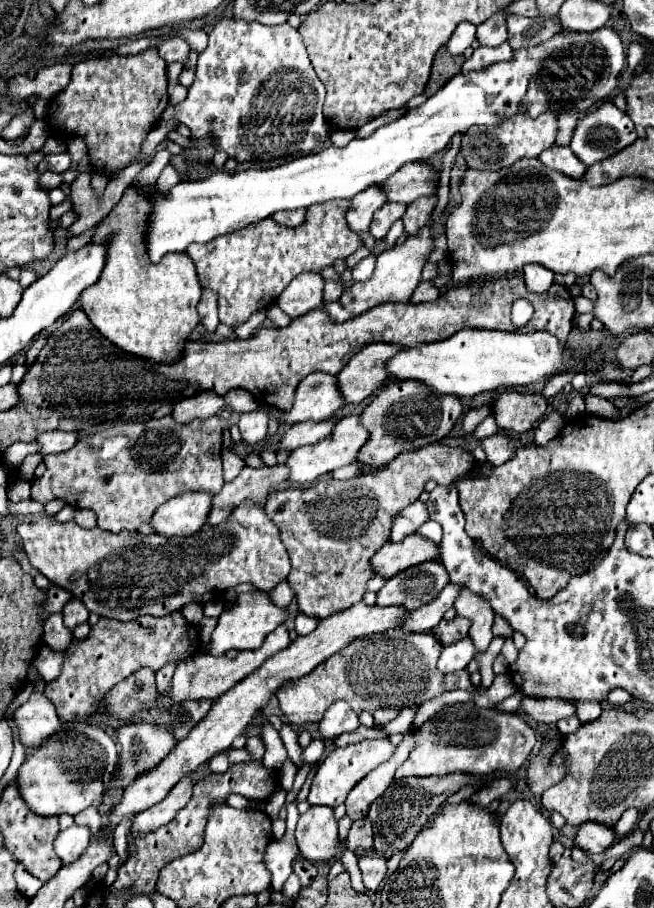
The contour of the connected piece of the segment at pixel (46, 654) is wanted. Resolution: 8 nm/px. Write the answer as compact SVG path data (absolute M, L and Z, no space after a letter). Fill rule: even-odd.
M41 645L37 655L35 655L35 659L33 659L33 667L41 673L41 677L45 681L53 681L53 679L57 679L59 671L61 671L63 657L65 657L63 653L55 653L49 647Z

